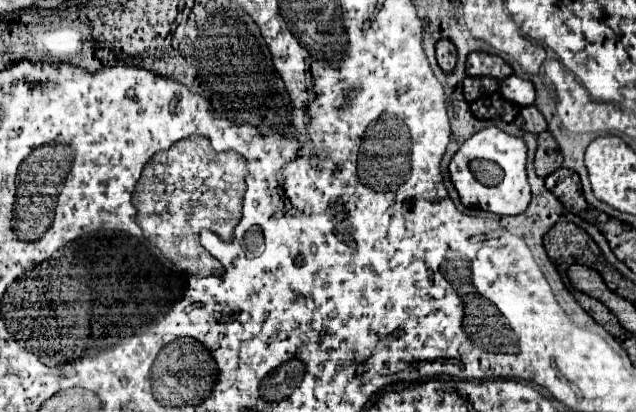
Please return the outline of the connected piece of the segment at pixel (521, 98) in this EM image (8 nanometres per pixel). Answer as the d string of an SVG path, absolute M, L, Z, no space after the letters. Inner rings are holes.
M516 74L504 78L500 82L500 92L510 102L516 102L518 106L530 106L534 104L534 84L530 80L522 80Z

